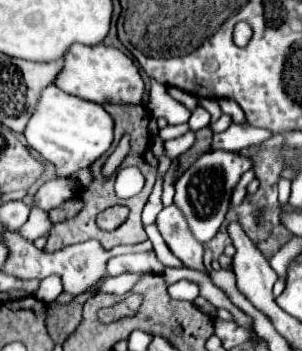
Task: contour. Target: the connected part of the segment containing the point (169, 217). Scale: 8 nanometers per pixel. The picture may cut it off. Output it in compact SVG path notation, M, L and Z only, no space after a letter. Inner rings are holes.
M177 206L163 208L157 214L157 230L161 232L165 244L169 250L187 266L193 270L201 270L209 274L207 266L203 264L203 246L189 234L189 226L185 226L185 216L177 210Z

